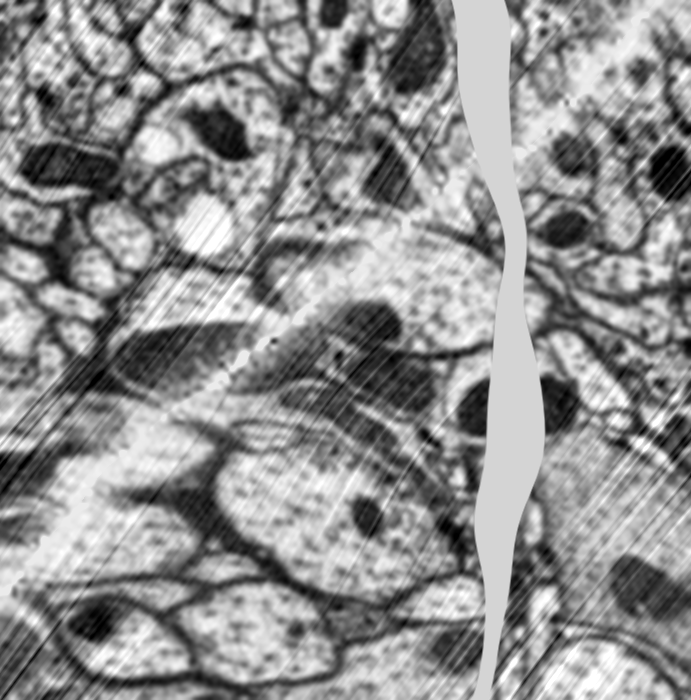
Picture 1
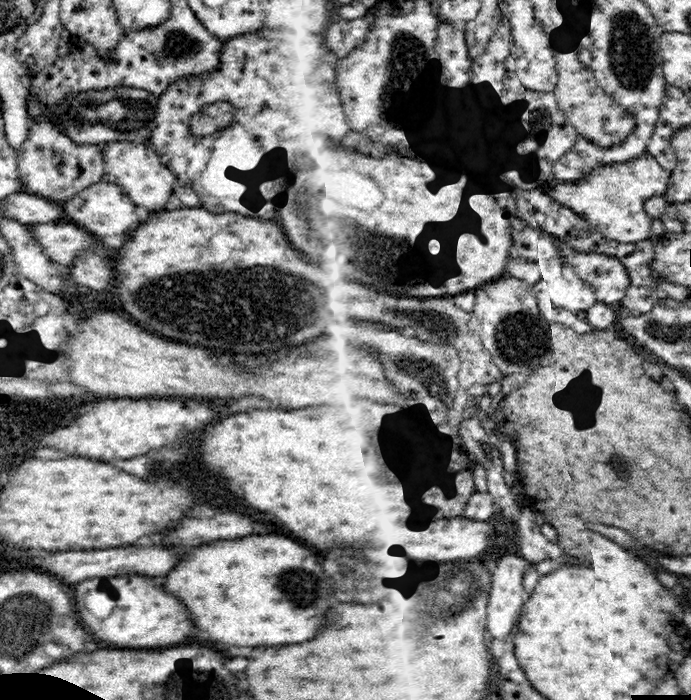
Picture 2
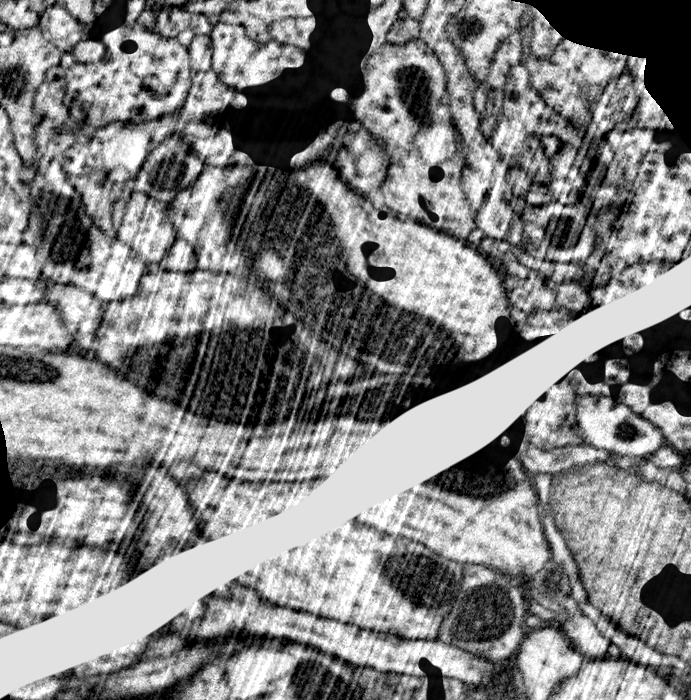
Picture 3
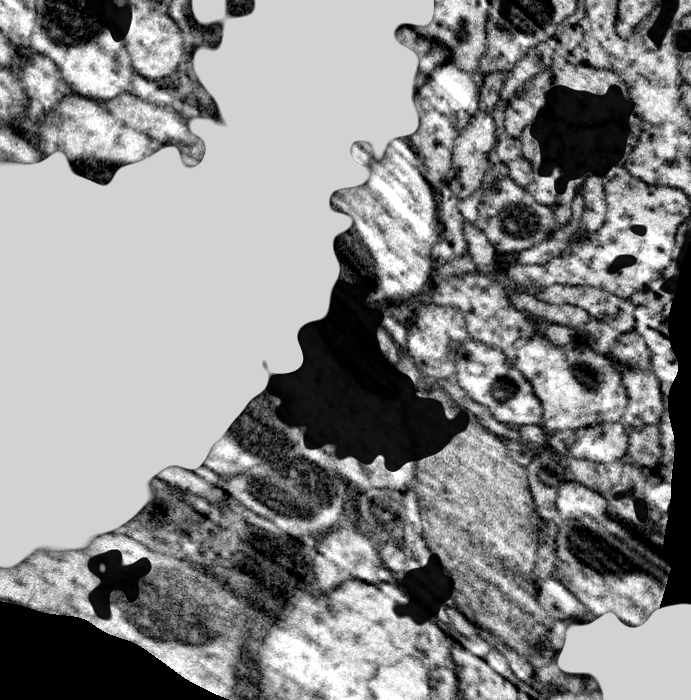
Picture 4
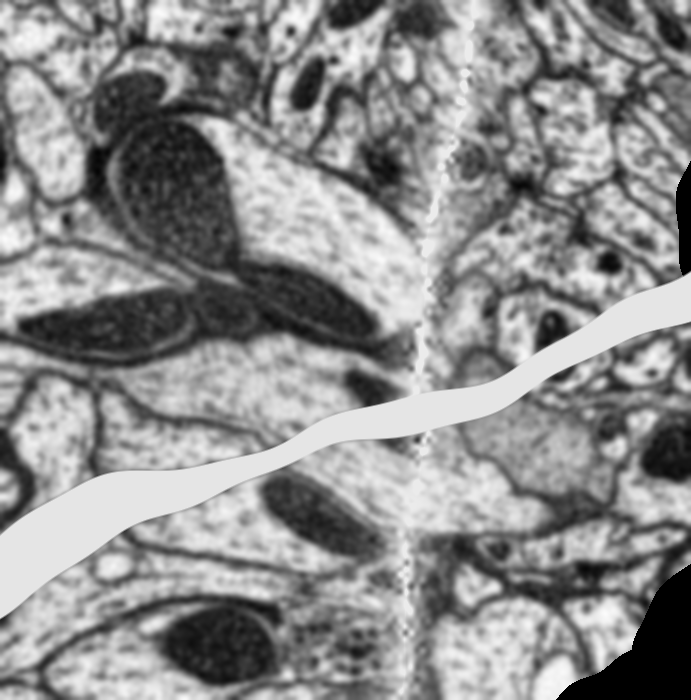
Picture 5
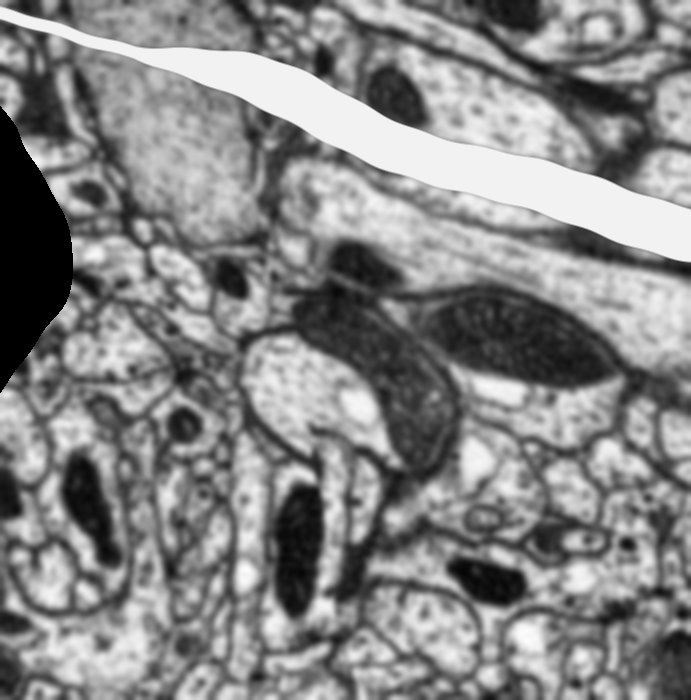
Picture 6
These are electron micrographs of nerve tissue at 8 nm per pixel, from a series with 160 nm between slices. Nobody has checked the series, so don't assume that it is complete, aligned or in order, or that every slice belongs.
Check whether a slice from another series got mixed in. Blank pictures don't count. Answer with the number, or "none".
none

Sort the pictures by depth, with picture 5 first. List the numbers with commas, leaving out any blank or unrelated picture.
5, 4, 3, 6, 2, 1

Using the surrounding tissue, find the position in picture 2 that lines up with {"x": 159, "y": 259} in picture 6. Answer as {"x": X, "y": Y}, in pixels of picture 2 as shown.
{"x": 588, "y": 293}

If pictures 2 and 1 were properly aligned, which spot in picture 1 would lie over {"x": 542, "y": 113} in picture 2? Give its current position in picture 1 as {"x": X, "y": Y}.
{"x": 572, "y": 216}

